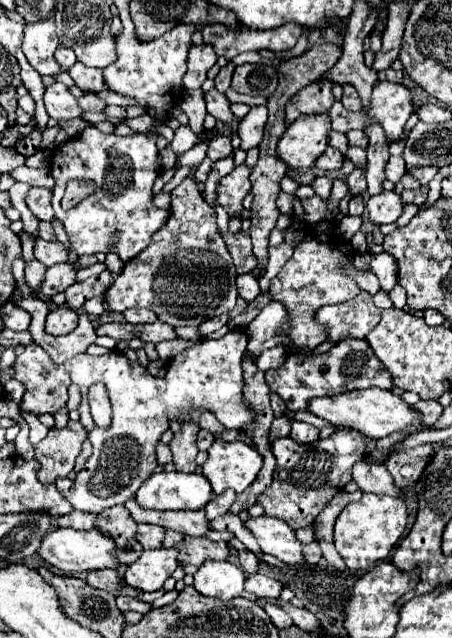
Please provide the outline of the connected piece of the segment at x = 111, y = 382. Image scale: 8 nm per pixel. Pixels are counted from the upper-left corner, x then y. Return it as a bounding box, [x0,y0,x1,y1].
[65,330,259,512]

